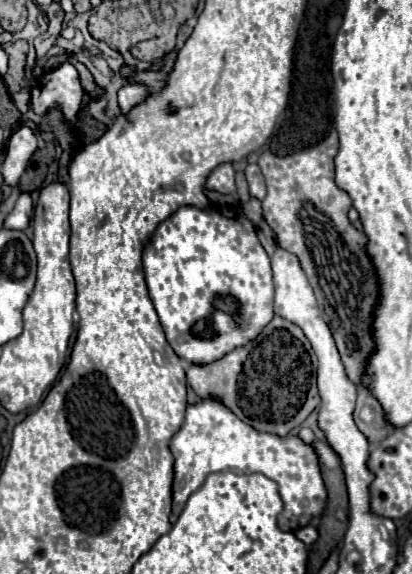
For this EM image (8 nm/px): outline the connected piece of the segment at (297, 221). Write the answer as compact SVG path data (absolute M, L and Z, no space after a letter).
M331 130L329 136L313 148L305 148L285 158L263 152L259 156L259 168L267 182L263 216L275 232L277 244L299 258L299 264L309 278L323 320L329 324L335 338L345 374L357 386L357 406L353 412L355 424L365 434L369 444L375 444L391 432L391 424L385 420L379 400L369 392L369 388L363 386L361 380L365 364L375 352L373 318L381 290L377 270L365 250L367 236L353 228L347 218L353 200L335 184L333 160L337 156L337 148L337 132Z

